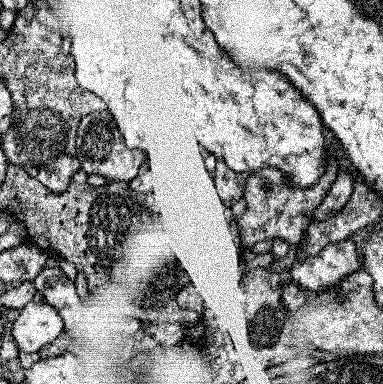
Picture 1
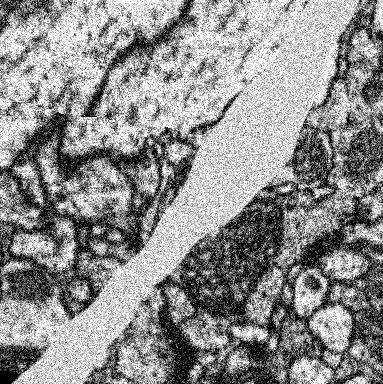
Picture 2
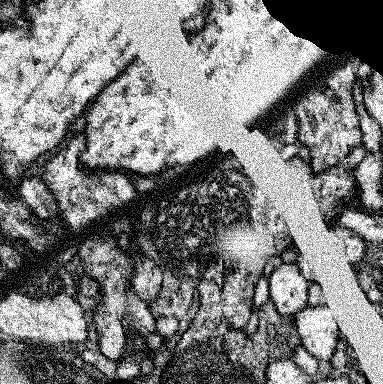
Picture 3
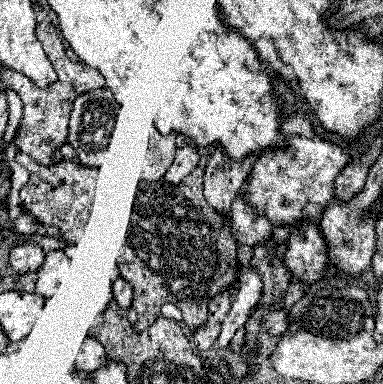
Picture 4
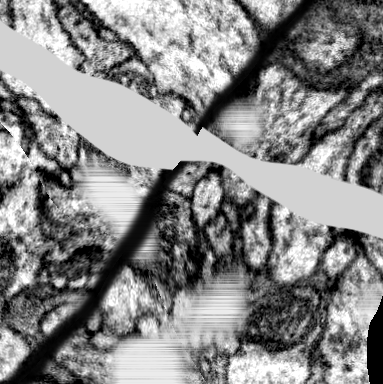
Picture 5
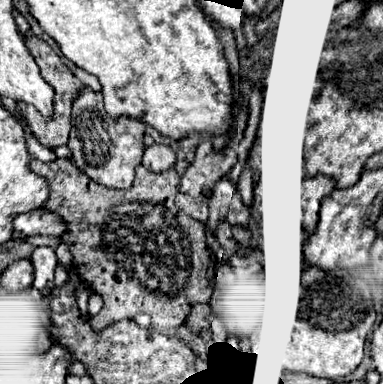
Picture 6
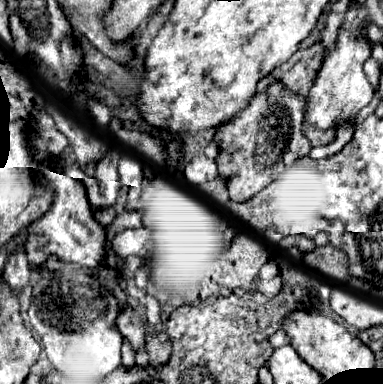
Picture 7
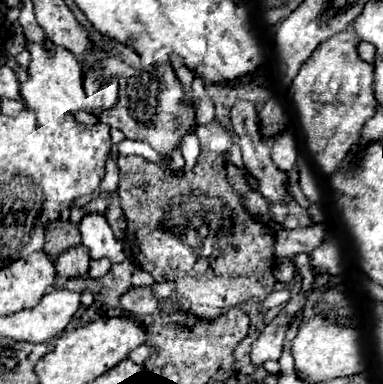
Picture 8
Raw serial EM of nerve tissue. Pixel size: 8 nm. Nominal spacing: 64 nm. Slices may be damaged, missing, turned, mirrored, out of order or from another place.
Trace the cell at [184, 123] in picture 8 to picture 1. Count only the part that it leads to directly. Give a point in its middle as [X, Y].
[100, 149]

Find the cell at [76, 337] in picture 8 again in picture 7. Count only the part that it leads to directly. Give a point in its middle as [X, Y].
[320, 341]

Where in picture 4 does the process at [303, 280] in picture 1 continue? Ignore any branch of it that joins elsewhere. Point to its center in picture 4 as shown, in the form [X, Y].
[306, 261]

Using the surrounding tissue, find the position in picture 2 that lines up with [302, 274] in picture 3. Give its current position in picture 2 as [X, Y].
[324, 275]

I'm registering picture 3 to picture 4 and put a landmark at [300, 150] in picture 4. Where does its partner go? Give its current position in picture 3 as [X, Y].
[77, 160]

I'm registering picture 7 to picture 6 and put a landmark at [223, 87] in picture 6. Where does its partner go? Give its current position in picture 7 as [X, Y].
[141, 99]

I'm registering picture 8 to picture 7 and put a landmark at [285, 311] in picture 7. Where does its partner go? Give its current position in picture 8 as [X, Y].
[125, 322]

